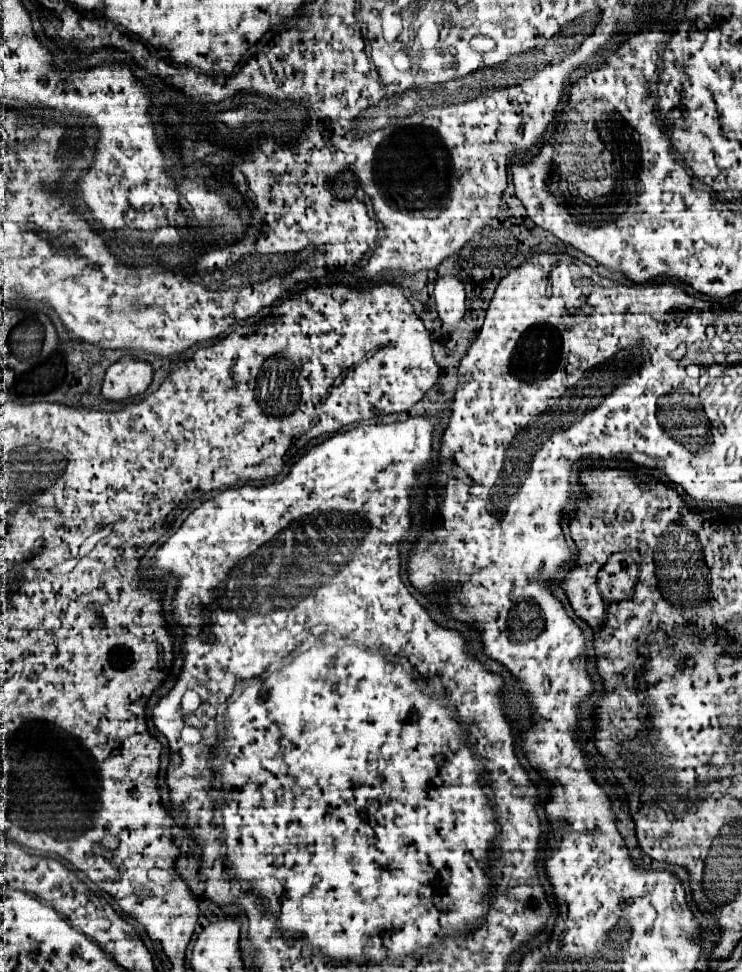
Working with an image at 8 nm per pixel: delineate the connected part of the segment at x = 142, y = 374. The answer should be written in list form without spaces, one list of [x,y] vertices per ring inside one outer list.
[[[125,356],[109,366],[103,380],[103,396],[109,400],[123,400],[143,394],[153,380],[153,366],[147,360]]]

